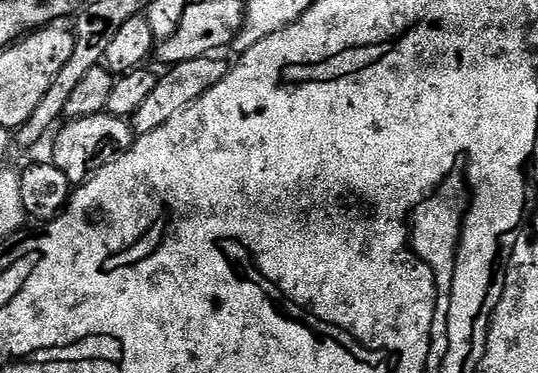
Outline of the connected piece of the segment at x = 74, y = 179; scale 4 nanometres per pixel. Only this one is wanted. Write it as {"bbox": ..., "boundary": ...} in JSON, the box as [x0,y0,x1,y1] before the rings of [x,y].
{"bbox":[52,112,135,187],"boundary":[[[108,112],[76,117],[67,120],[53,134],[52,160],[56,167],[60,167],[60,171],[64,171],[64,175],[68,175],[71,186],[77,187],[83,185],[97,169],[102,169],[115,157],[131,149],[135,136],[133,124],[125,117],[113,117]]]}

